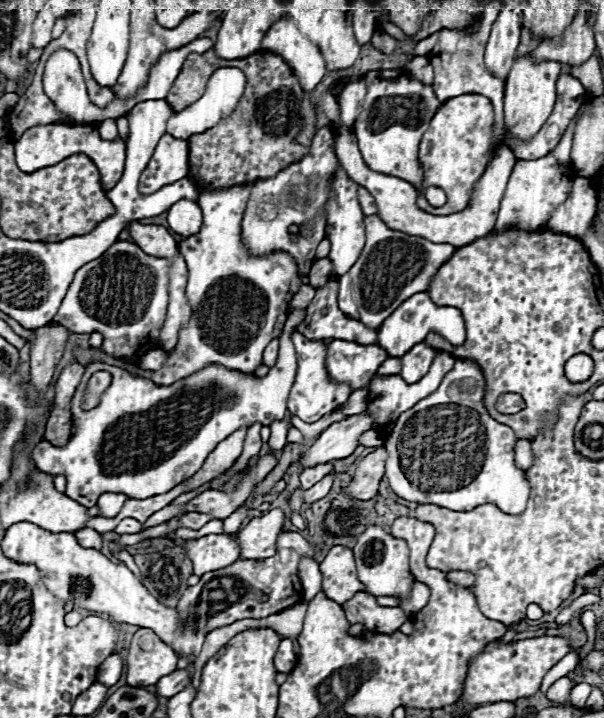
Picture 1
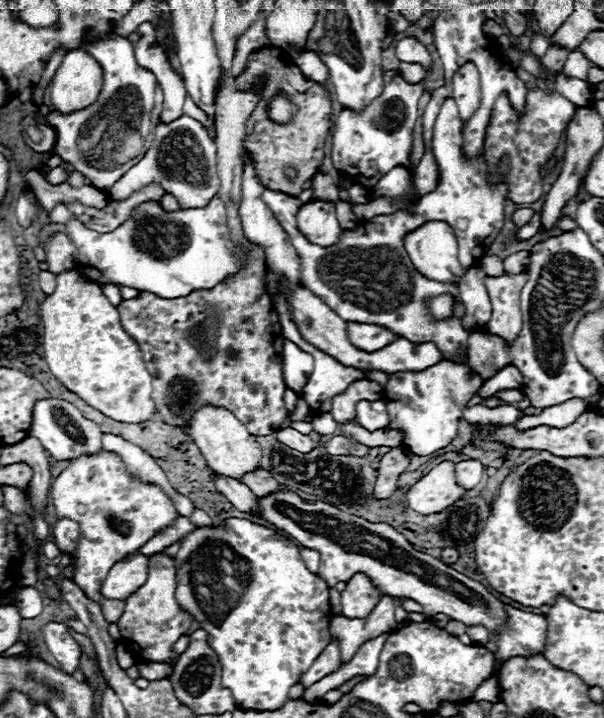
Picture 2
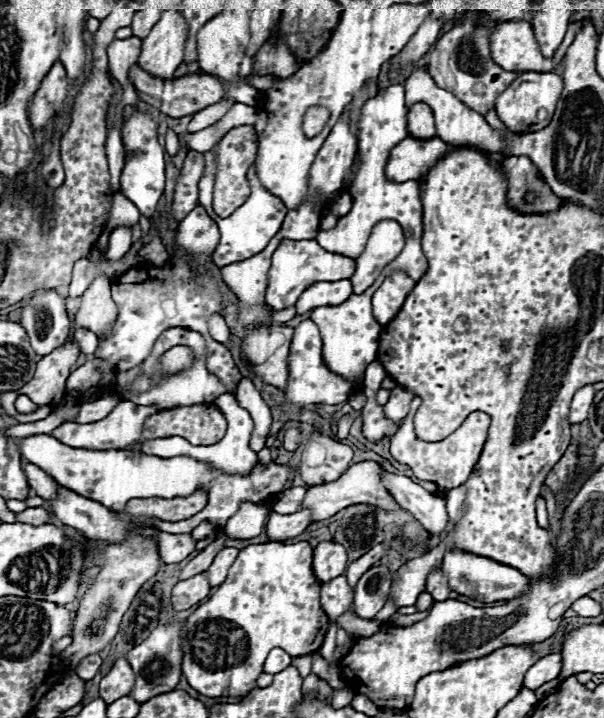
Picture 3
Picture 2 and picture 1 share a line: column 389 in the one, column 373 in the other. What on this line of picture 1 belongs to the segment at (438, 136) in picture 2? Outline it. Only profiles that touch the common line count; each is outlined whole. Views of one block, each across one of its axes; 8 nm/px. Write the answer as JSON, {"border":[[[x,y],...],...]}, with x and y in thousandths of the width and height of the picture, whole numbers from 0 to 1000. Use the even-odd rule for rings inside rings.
{"border":[[[606,301],[606,340],[589,368],[560,384],[560,429],[573,440],[626,457],[669,418],[689,407],[702,407],[725,373],[755,351],[745,340],[719,340],[695,329],[672,329],[639,318],[629,301]]]}

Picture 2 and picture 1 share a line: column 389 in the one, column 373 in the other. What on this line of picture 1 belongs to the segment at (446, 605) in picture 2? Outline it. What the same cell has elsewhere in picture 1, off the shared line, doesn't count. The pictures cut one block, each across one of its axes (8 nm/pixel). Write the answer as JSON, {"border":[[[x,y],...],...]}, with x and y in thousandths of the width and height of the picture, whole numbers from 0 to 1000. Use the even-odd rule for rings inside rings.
{"border":[[[609,733],[589,752],[589,760],[583,763],[589,791],[593,791],[593,808],[606,813],[606,825],[616,830],[656,830],[656,833],[675,833],[685,802],[679,799],[675,788],[675,758],[666,749],[652,749],[642,741],[636,741],[629,733]]]}

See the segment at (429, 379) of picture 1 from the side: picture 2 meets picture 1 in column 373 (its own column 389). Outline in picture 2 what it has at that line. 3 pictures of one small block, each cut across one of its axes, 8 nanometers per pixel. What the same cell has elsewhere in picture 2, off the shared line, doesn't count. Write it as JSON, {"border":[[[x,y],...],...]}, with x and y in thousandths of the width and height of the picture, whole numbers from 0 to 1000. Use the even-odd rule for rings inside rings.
{"border":[[[732,501],[705,518],[672,518],[649,524],[632,543],[632,560],[646,574],[646,596],[669,599],[672,624],[682,632],[709,635],[748,616],[758,599],[758,582],[781,549],[798,538],[798,526],[781,521],[775,510]]]}

